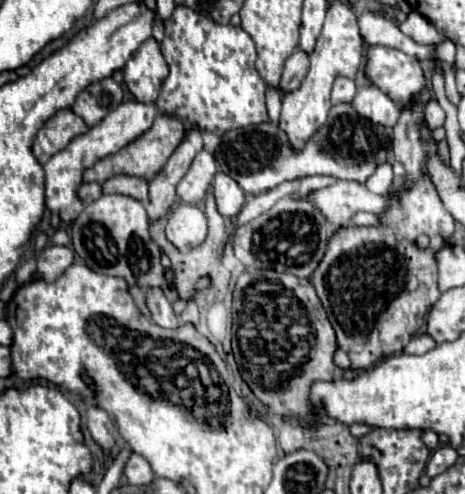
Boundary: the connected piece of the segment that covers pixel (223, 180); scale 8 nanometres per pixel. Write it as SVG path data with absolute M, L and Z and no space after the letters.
M218 171L216 179L214 179L214 197L216 197L218 211L224 217L238 215L242 205L244 205L244 199L246 199L246 195L240 189L240 185L232 177L222 173L222 171Z

